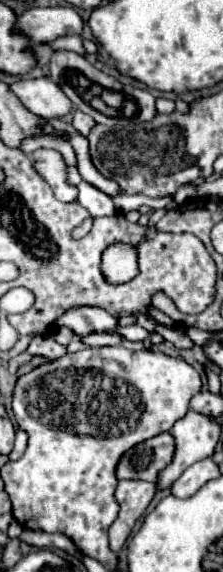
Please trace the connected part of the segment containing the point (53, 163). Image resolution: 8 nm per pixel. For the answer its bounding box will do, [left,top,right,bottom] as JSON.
[31,149,77,203]

